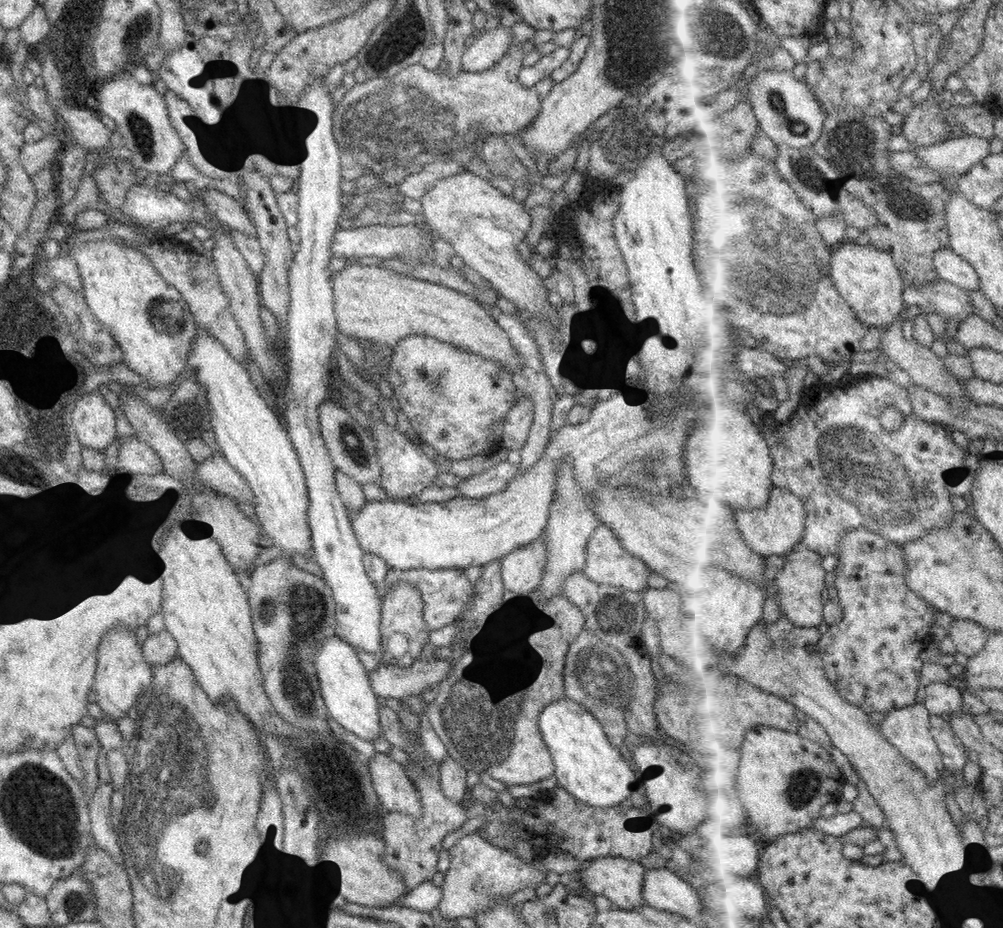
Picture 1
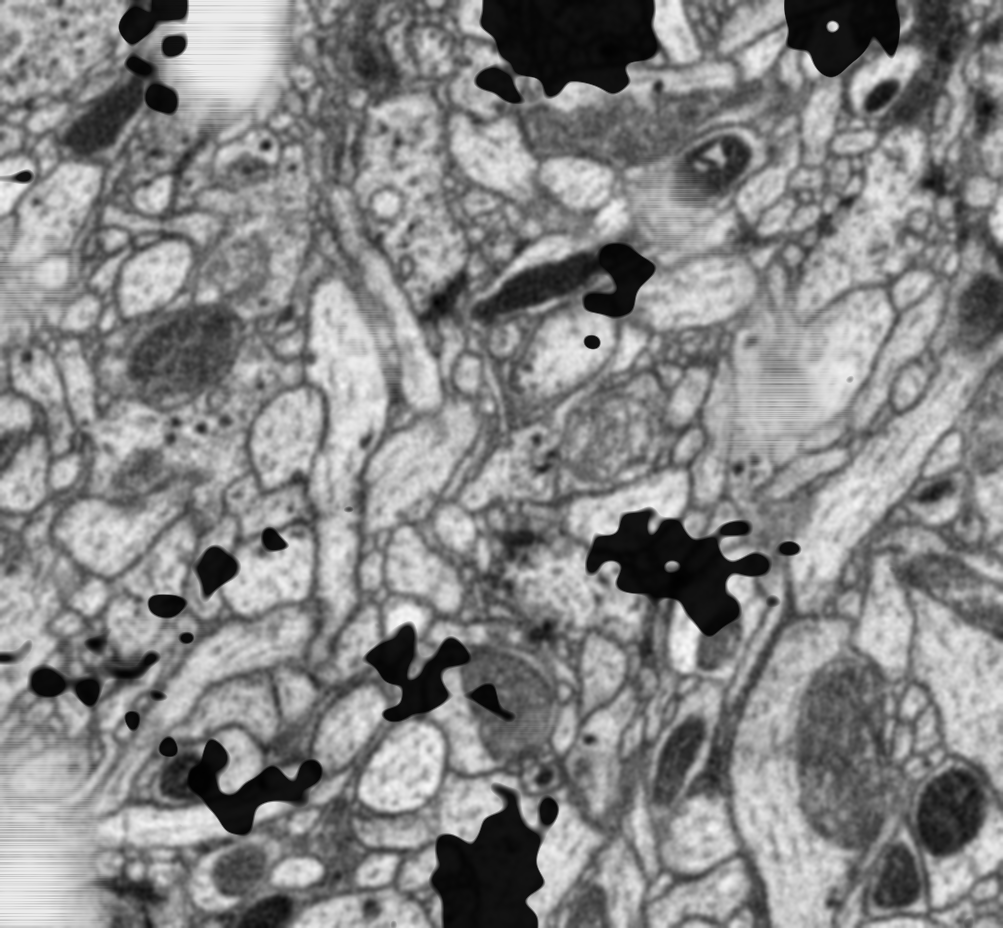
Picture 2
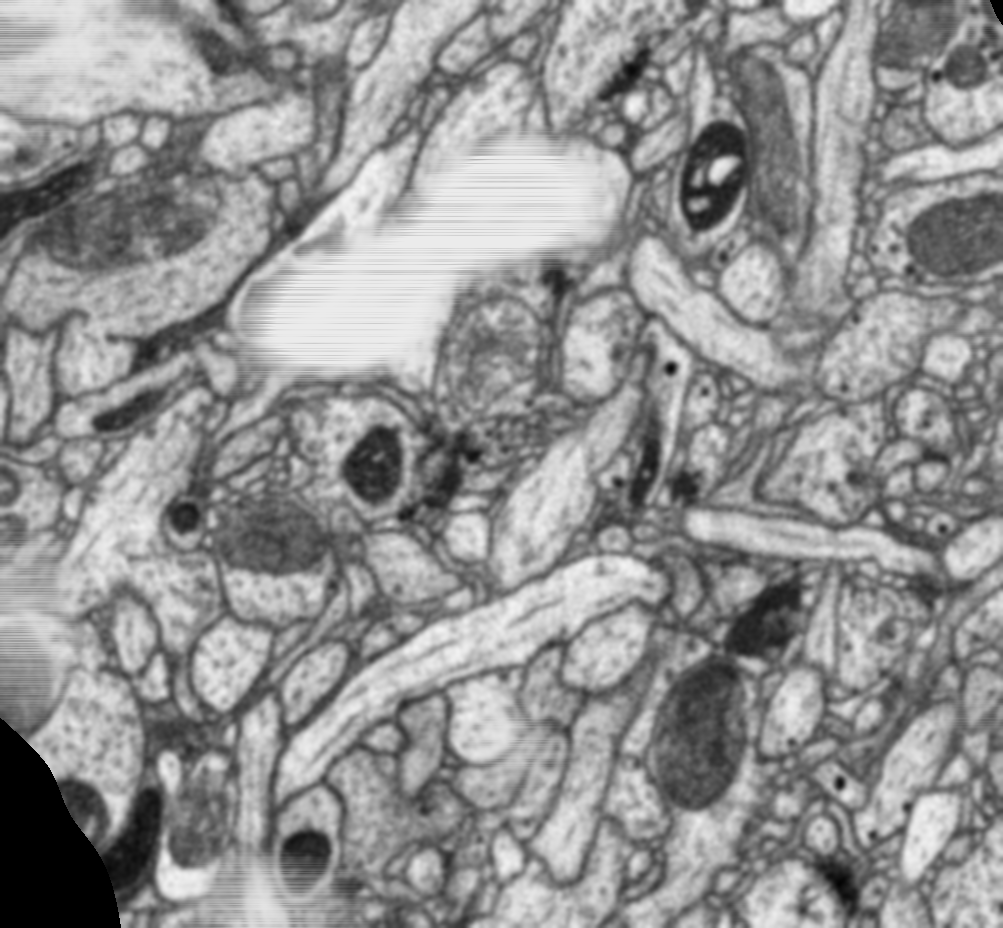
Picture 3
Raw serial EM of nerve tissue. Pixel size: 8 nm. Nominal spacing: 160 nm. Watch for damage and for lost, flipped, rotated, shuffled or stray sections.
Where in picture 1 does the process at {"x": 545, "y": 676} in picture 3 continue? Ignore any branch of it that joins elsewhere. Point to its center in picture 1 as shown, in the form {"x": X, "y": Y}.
{"x": 776, "y": 529}

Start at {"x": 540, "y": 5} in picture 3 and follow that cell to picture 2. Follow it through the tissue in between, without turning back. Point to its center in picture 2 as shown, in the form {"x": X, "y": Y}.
{"x": 914, "y": 329}

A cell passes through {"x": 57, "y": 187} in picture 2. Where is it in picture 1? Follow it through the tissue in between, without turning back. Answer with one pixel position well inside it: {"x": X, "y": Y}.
{"x": 974, "y": 233}

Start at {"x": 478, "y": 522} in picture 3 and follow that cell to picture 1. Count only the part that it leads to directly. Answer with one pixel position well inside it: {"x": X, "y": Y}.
{"x": 521, "y": 572}

